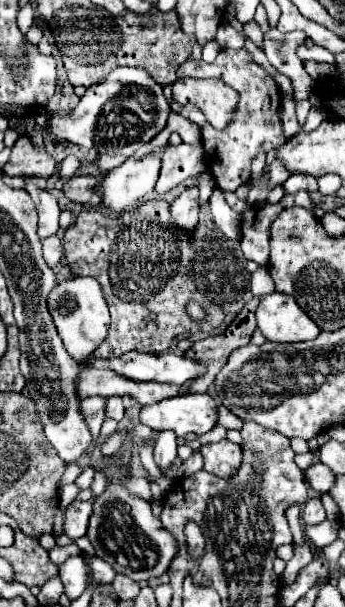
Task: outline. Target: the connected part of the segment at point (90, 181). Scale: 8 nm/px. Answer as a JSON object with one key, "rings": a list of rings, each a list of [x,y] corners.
{"rings":[[[84,175],[84,177],[72,177],[64,183],[62,191],[64,195],[74,201],[74,203],[80,203],[84,207],[96,207],[100,203],[98,195],[94,193],[94,185],[98,183],[96,177],[90,177],[90,175]]]}

